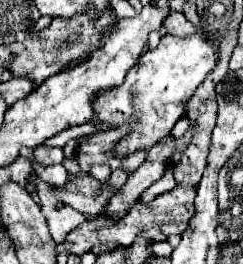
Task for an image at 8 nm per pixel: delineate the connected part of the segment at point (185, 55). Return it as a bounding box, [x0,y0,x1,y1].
[94,32,218,156]

